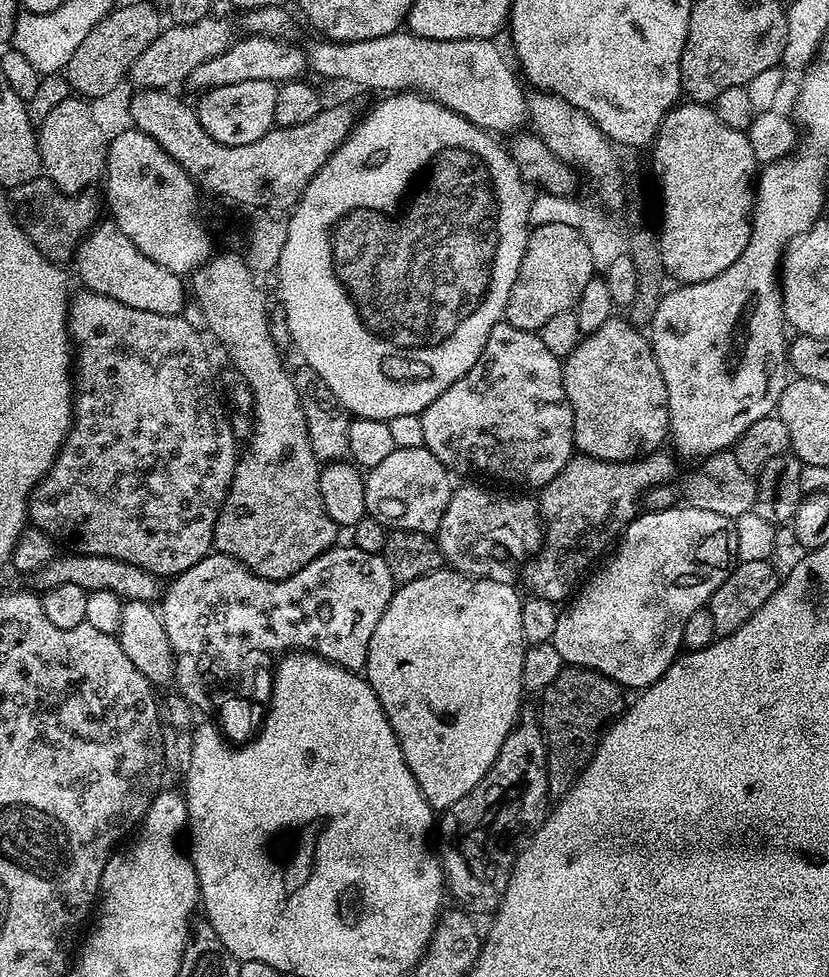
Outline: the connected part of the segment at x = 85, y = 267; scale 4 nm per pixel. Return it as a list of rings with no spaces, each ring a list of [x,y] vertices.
[[[114,222],[97,223],[96,227],[88,233],[76,249],[74,265],[76,272],[85,289],[97,292],[103,296],[114,298],[126,306],[134,306],[134,310],[150,310],[150,314],[162,314],[163,316],[178,316],[185,311],[184,292],[186,296],[186,284],[177,273],[158,266]]]

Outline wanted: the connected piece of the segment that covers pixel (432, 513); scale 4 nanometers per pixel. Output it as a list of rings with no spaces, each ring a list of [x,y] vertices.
[[[396,448],[382,463],[367,469],[364,478],[366,513],[389,529],[405,528],[436,534],[454,491],[449,469],[428,448]]]

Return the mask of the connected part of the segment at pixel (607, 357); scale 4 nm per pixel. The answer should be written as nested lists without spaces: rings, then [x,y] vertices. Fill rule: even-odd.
[[[613,314],[606,322],[602,322],[602,326],[598,326],[598,330],[587,333],[581,339],[580,345],[571,352],[563,361],[562,367],[564,370],[564,389],[566,390],[566,398],[570,398],[570,406],[574,414],[574,434],[572,442],[577,453],[593,456],[599,460],[635,460],[641,456],[648,455],[649,452],[655,452],[661,447],[660,444],[669,435],[670,429],[668,426],[668,395],[666,394],[666,382],[662,378],[662,370],[658,370],[658,362],[652,353],[652,345],[649,337],[644,336],[639,327],[633,324],[627,318],[621,318],[619,315]]]

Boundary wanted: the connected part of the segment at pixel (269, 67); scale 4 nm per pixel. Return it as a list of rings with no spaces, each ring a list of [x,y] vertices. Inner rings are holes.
[[[244,34],[240,40],[233,39],[232,45],[222,50],[214,58],[202,62],[187,77],[187,83],[192,83],[199,90],[230,86],[234,82],[250,82],[251,80],[271,80],[272,83],[281,84],[290,80],[299,79],[307,69],[307,55],[288,43],[289,41],[274,39],[273,36]]]

